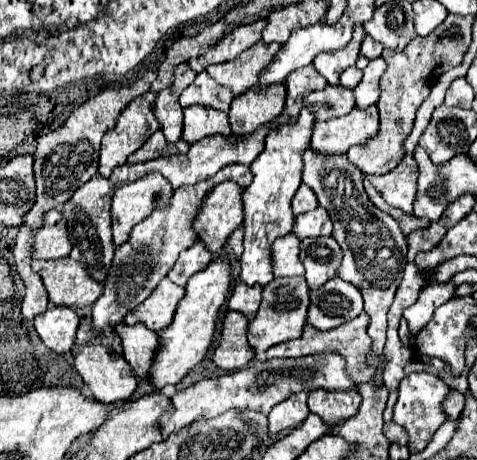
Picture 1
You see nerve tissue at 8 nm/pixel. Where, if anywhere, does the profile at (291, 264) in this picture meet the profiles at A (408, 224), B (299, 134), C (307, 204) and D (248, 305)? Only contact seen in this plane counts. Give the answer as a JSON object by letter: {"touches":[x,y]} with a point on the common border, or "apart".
{"A":"apart","B":{"touches":[271,253]},"C":"apart","D":"apart"}

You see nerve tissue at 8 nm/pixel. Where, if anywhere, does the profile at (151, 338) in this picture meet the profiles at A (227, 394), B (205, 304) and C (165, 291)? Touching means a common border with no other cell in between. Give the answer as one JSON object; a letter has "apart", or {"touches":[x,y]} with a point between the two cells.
{"A":"apart","B":{"touches":[154,356]},"C":{"touches":[140,323]}}

